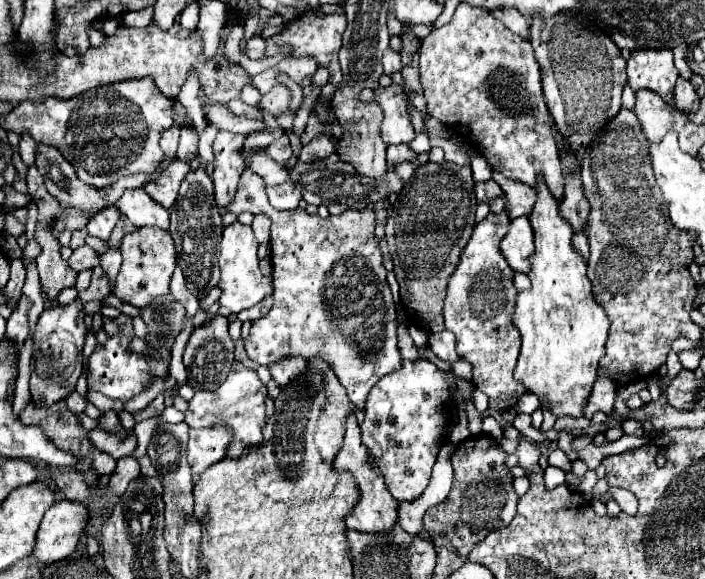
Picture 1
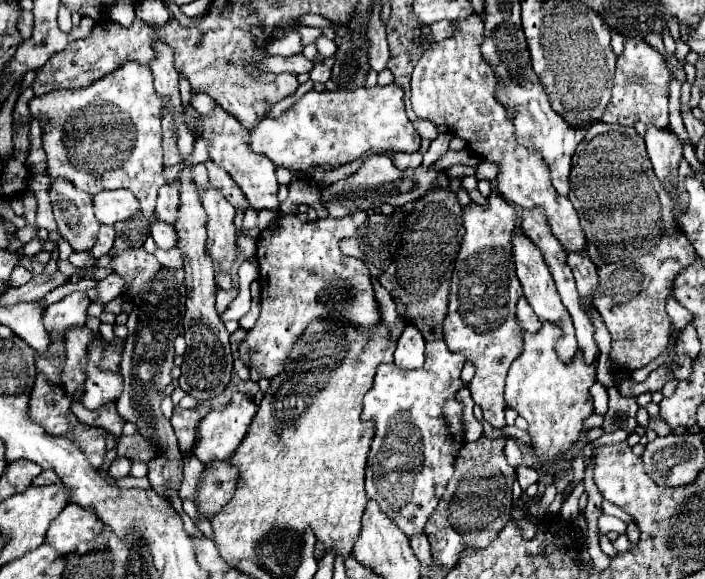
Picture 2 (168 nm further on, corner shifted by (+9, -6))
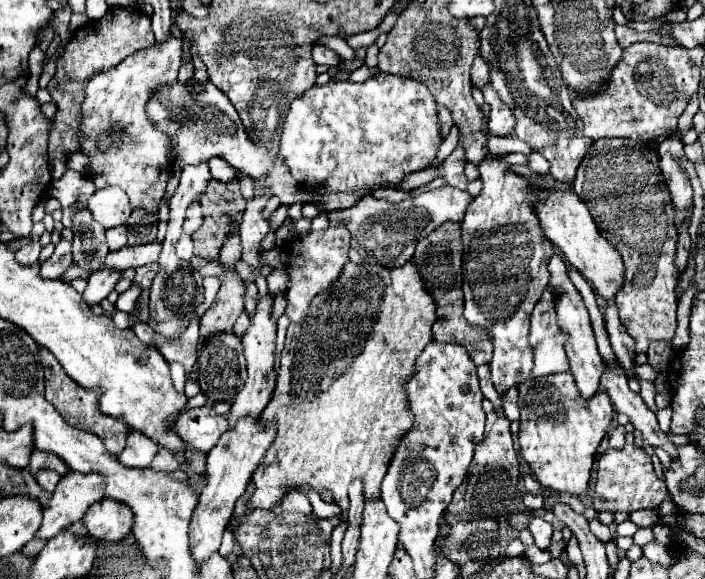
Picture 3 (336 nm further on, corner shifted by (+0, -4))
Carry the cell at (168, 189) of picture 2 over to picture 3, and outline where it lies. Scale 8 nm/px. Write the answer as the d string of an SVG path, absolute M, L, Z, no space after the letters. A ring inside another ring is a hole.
M193 202L193 204L187 208L187 214L185 214L185 224L183 224L183 232L193 234L193 232L195 232L201 224L203 224L201 206L199 206L197 202Z

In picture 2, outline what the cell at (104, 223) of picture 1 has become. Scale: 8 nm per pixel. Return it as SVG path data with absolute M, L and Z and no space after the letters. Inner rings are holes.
M100 226L100 232L98 232L98 240L94 244L94 248L90 250L94 256L102 256L102 254L108 254L108 250L112 248L114 244L114 228L112 226Z

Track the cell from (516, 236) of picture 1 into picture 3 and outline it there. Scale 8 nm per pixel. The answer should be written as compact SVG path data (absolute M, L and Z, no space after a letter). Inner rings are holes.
M553 254L551 260L549 260L549 272L551 272L551 282L549 286L555 290L557 294L557 318L559 318L559 326L563 330L569 332L569 340L565 344L565 350L567 350L567 356L569 356L569 362L571 362L571 374L575 378L575 384L581 392L581 396L585 400L593 398L599 390L601 390L601 376L603 376L603 358L599 356L597 352L597 342L595 342L595 336L593 336L593 328L591 328L591 322L589 322L589 312L581 300L581 294L577 292L577 288L571 284L569 276L567 276L567 268L565 268L565 262L559 254Z

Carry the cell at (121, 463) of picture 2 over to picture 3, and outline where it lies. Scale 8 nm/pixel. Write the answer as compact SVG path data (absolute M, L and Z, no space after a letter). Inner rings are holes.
M131 430L129 438L127 438L127 446L119 454L119 462L129 468L147 468L151 464L153 456L157 454L157 450L159 450L159 446L151 438Z

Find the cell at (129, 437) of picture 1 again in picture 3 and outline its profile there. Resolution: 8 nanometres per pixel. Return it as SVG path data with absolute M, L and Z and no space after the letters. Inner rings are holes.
M205 404L201 408L189 408L183 412L173 430L193 450L209 452L217 444L219 436L229 430L229 426L225 416L219 416L213 410L213 404Z

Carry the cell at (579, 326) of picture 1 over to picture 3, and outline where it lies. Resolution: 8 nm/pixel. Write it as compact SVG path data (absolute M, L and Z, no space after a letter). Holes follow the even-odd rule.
M569 372L531 378L519 386L519 410L519 448L535 478L551 490L585 496L589 490L597 446L607 434L615 414L607 392L601 390L595 398L585 402Z

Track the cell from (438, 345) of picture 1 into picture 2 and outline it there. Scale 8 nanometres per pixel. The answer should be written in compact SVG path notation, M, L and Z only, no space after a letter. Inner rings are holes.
M442 340L426 342L424 368L404 370L394 362L380 364L376 370L376 380L364 396L362 420L374 424L374 438L366 464L366 494L380 504L382 512L386 512L406 536L424 532L426 518L438 506L438 500L444 494L448 480L452 478L452 462L462 446L462 408L456 402L454 394L460 386L464 386L460 380L464 362L464 356L450 352ZM446 416L454 416L454 440Z

